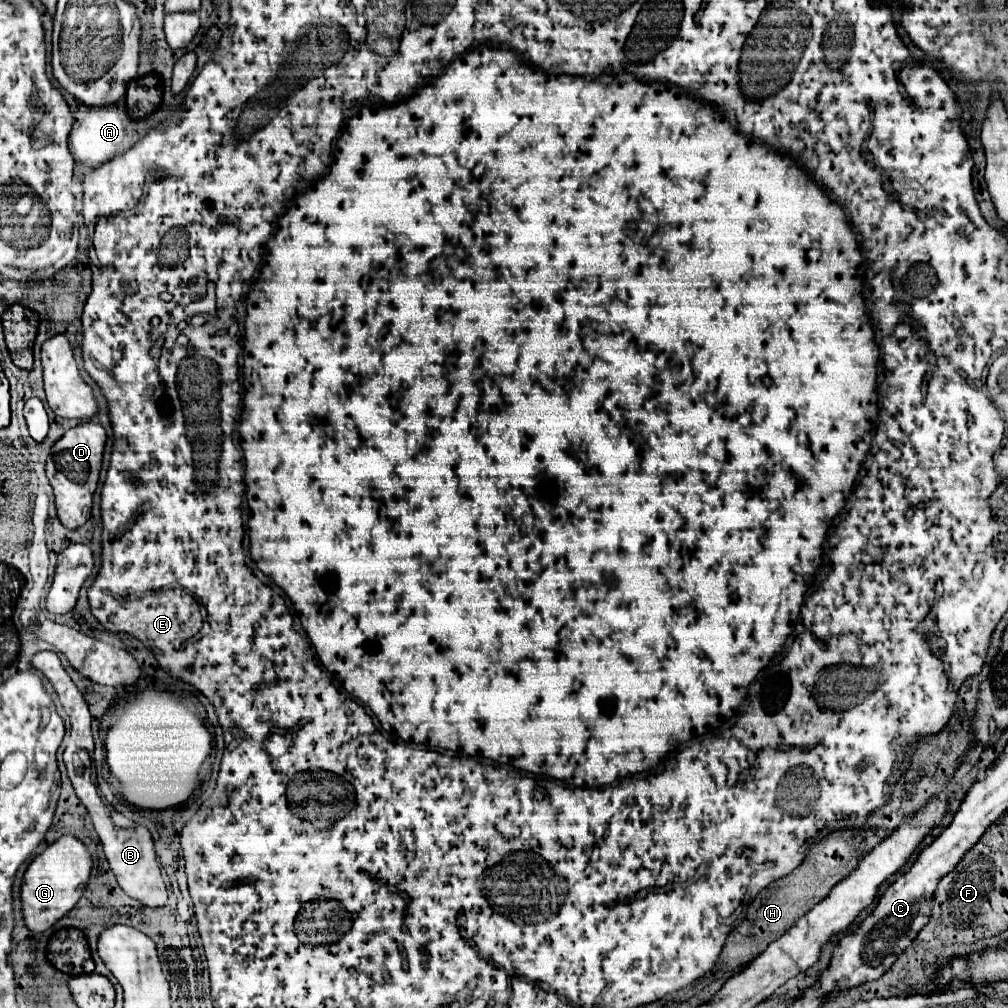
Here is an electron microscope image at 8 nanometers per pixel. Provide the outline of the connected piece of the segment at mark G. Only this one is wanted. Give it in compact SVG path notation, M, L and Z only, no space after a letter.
M64 834L62 838L52 842L40 856L32 860L32 864L24 874L22 912L26 926L32 932L44 932L62 916L66 916L82 898L90 878L90 870L92 870L92 860L88 856L88 848L84 848L84 844L76 840L76 836Z

